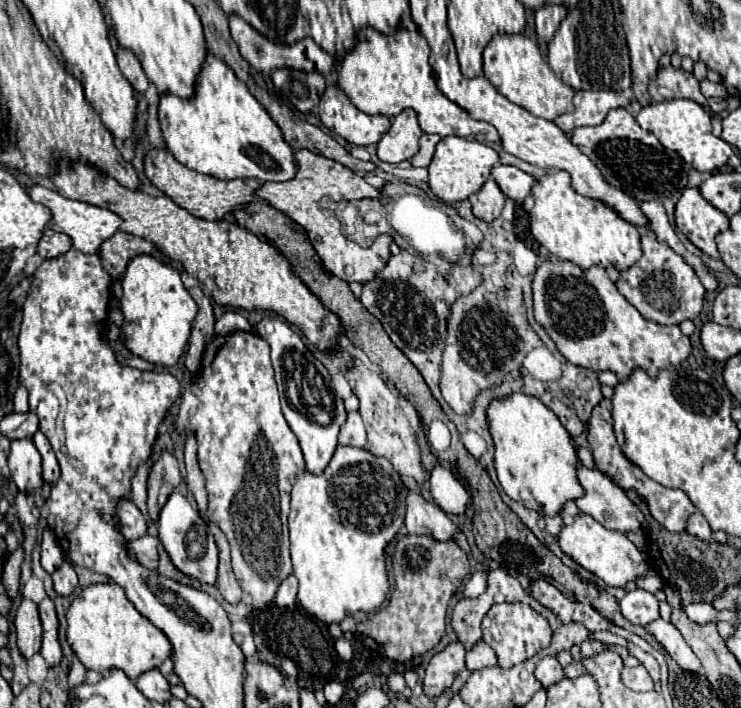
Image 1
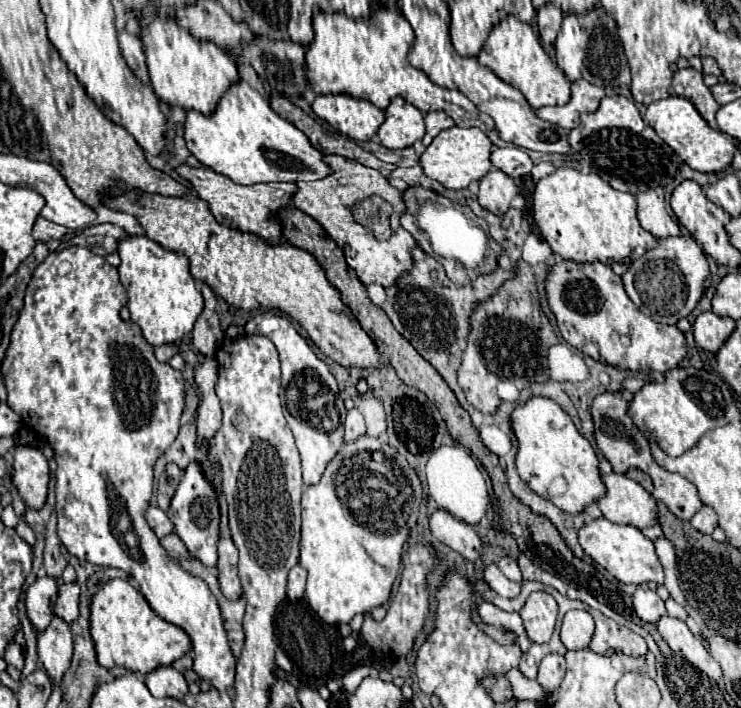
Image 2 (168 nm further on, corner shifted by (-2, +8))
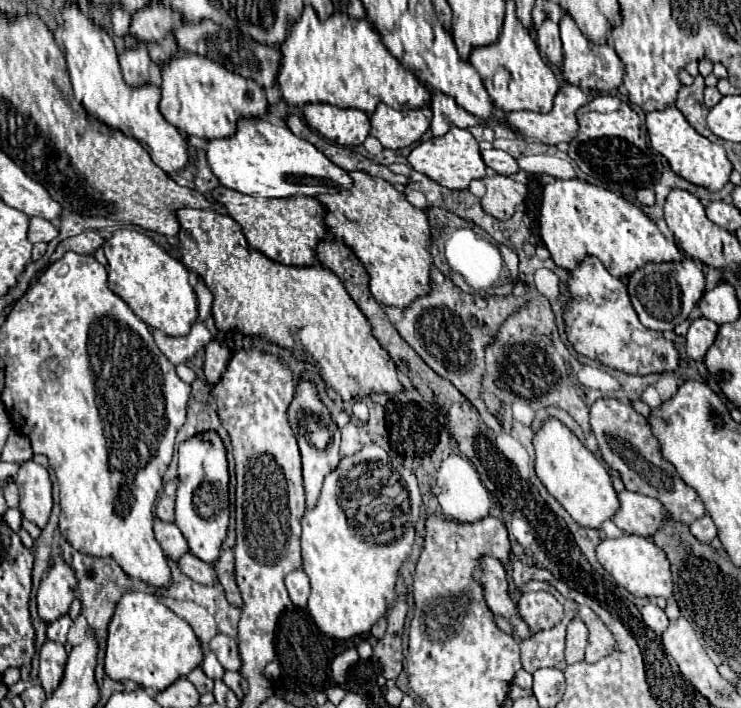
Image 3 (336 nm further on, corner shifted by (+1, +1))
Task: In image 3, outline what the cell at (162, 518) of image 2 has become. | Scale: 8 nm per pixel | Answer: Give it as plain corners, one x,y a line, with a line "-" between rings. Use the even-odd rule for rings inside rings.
160,519
154,521
154,537
160,543
160,547
164,549
166,557
170,557
172,561
178,561
186,551
186,539
182,537
180,529
174,523
164,523

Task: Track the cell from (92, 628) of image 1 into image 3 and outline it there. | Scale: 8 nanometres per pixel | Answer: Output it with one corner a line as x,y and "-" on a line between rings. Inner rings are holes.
126,591
108,625
104,671
114,681
134,681
140,687
162,691
178,677
202,663
202,645
192,627
164,607
152,593

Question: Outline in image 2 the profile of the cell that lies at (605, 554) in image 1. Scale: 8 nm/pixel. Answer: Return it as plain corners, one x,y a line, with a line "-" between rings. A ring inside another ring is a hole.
607,518
591,520
579,530
579,542
583,550
597,562
601,564
611,576
615,576
623,584
645,584
645,582
655,582
663,584
663,566
655,554
653,542
641,534
639,528
635,526
623,526
609,522

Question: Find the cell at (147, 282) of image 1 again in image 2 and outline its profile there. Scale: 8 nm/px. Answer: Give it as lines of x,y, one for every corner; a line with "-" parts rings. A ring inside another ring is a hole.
127,236
117,246
121,256
119,278
129,296
131,320
139,324
149,344
161,346
189,336
197,316
203,312
203,296
189,272
189,260
179,252
161,248
147,236

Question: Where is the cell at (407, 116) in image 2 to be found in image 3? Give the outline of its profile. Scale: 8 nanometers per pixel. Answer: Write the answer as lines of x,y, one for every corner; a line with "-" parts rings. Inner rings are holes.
380,103
370,117
372,135
386,149
402,149
416,143
430,127
430,107
394,111
386,103

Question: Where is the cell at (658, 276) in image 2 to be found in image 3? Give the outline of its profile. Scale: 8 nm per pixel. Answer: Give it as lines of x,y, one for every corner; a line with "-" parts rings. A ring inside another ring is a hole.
684,255
684,259
680,259
680,261
648,263
630,275
628,293
630,293
630,301
636,309
636,313
640,317
640,323
644,327
654,329
654,331
674,329
684,319
688,319
692,309
704,295
704,273
702,273
700,265
688,255

